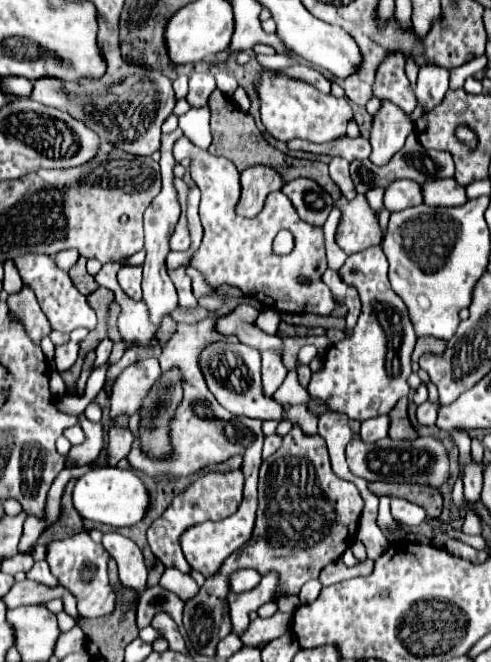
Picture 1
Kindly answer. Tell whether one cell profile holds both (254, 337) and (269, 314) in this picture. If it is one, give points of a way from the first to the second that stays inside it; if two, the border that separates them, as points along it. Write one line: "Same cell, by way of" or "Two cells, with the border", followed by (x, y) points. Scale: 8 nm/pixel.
Two cells, with the border (256, 324), (256, 327), (258, 327), (258, 329), (261, 329), (264, 333), (267, 333), (268, 335), (279, 334)

